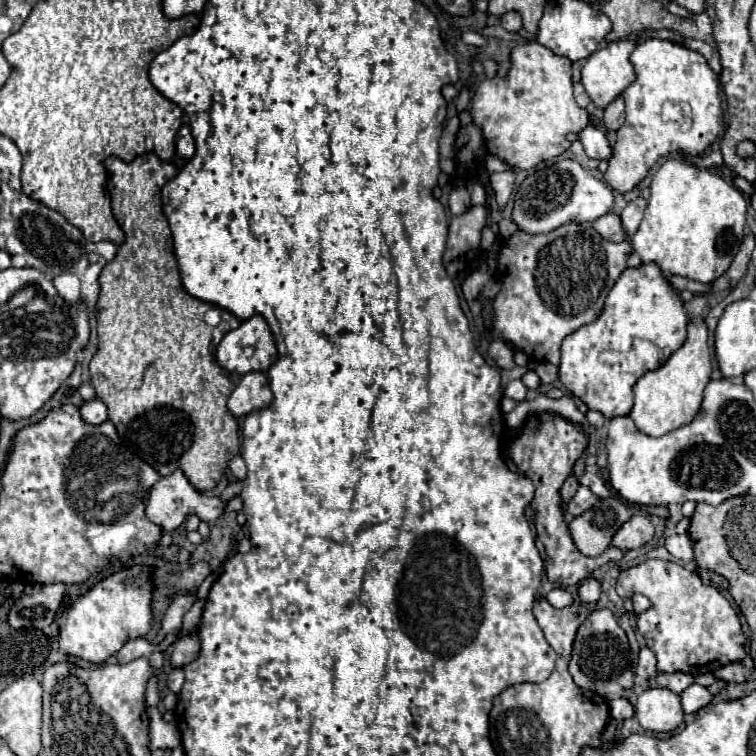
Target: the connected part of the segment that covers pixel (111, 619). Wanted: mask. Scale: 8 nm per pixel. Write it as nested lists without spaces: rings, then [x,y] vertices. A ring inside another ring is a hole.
[[[145,566],[125,568],[101,580],[69,608],[59,634],[59,650],[91,664],[107,662],[127,640],[141,638],[151,630],[151,590],[151,570]]]

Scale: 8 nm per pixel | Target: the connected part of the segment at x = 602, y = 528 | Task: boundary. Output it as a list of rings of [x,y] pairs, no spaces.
[[[619,500],[597,502],[585,514],[571,518],[569,530],[575,546],[585,556],[599,556],[611,544],[613,534],[629,518],[629,508]]]

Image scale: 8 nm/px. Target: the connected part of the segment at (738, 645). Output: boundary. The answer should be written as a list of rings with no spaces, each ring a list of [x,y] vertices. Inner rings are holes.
[[[645,560],[637,566],[621,570],[615,590],[621,598],[643,594],[651,600],[655,614],[653,608],[639,614],[637,628],[645,636],[647,646],[655,652],[659,672],[685,672],[699,676],[745,658],[747,640],[739,616],[729,600],[715,586],[703,584],[697,574],[677,562]]]

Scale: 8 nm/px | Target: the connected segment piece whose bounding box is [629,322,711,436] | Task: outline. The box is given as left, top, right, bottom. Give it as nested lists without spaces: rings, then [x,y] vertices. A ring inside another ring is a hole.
[[[689,322],[685,344],[671,354],[671,358],[653,372],[647,372],[633,386],[635,404],[629,412],[635,426],[649,436],[663,436],[675,428],[689,424],[699,412],[703,390],[711,378],[711,356],[707,346],[707,326],[705,322]]]

